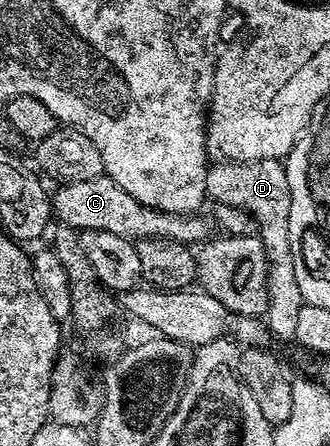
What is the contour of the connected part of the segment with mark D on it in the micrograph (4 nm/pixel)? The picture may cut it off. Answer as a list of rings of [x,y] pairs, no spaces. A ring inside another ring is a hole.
[[[278,158],[253,162],[224,160],[209,165],[206,188],[207,197],[212,202],[234,204],[234,208],[242,208],[256,221],[258,236],[262,240],[268,261],[266,328],[278,338],[295,339],[298,308],[306,303],[302,288],[298,288],[298,276],[294,274],[294,256],[290,248],[290,180],[285,163]]]

